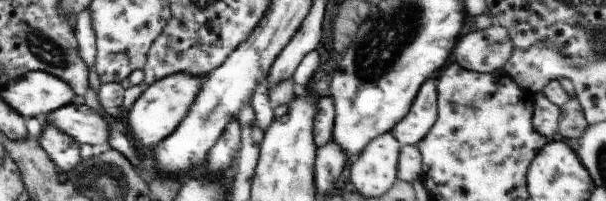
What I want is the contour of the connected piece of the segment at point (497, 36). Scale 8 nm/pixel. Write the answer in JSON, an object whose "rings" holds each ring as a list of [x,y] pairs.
{"rings":[[[492,24],[488,29],[477,28],[460,36],[453,49],[452,61],[463,69],[492,73],[503,69],[514,48],[507,29]]]}

